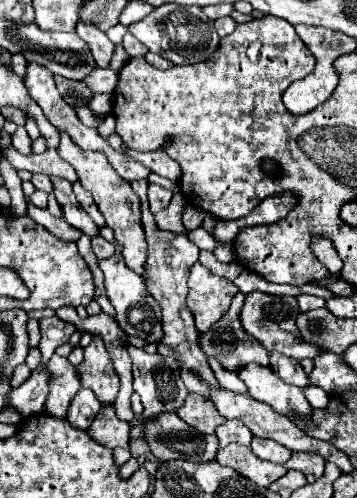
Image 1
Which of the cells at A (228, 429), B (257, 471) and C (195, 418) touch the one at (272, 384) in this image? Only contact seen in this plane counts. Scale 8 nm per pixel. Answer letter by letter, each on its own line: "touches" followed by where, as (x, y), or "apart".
A: apart
B: apart
C: apart

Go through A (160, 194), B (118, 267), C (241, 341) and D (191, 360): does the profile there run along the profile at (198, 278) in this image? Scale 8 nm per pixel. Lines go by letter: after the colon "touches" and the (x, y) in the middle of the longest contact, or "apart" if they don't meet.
A: apart
B: apart
C: touches (223, 317)
D: touches (186, 298)

